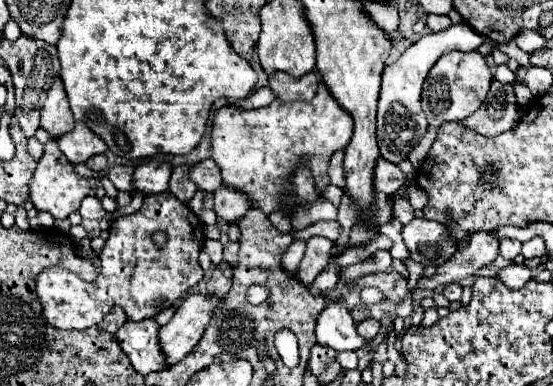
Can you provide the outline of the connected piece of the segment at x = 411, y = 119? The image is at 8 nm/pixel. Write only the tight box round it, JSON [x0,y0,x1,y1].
[377,23,485,163]

